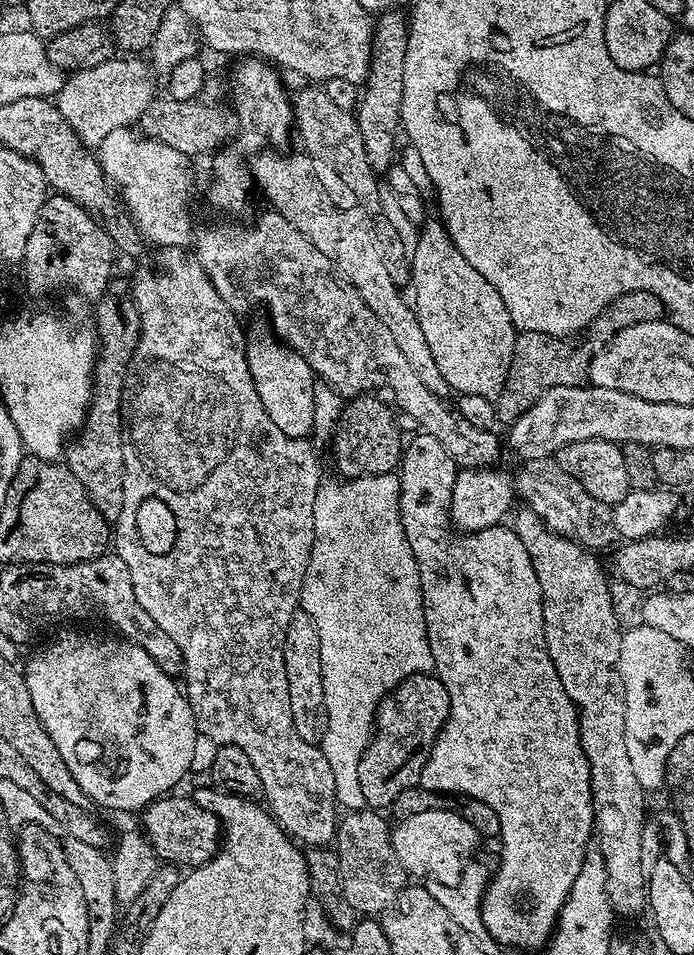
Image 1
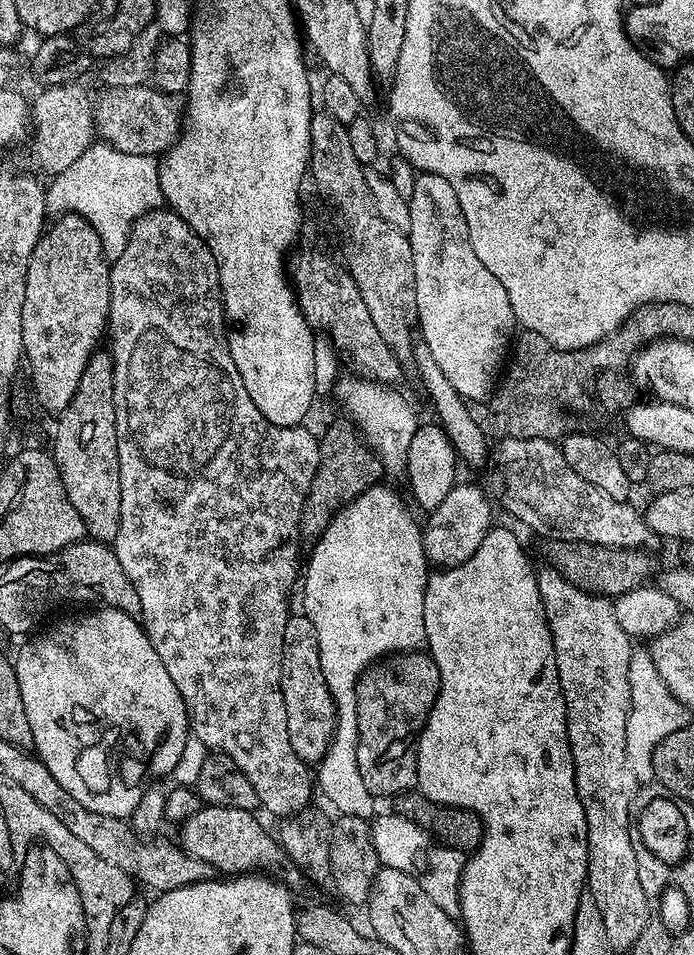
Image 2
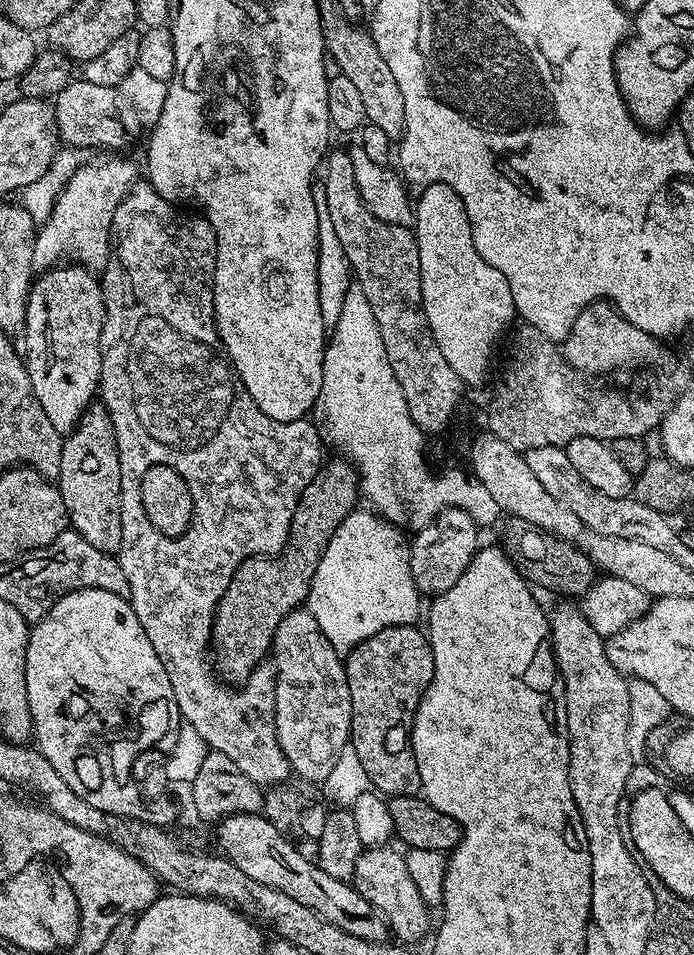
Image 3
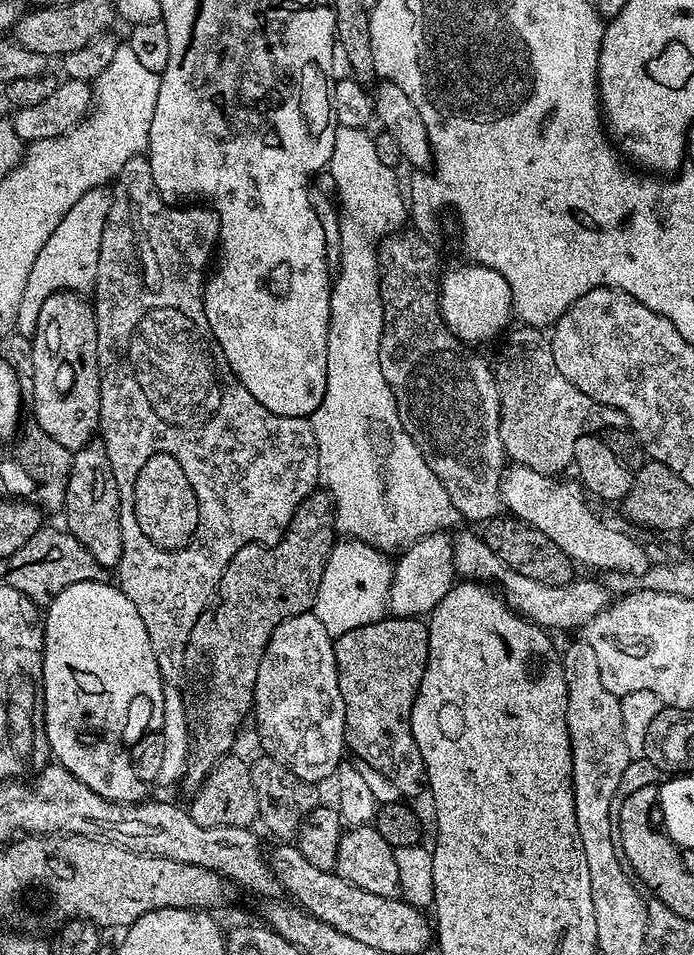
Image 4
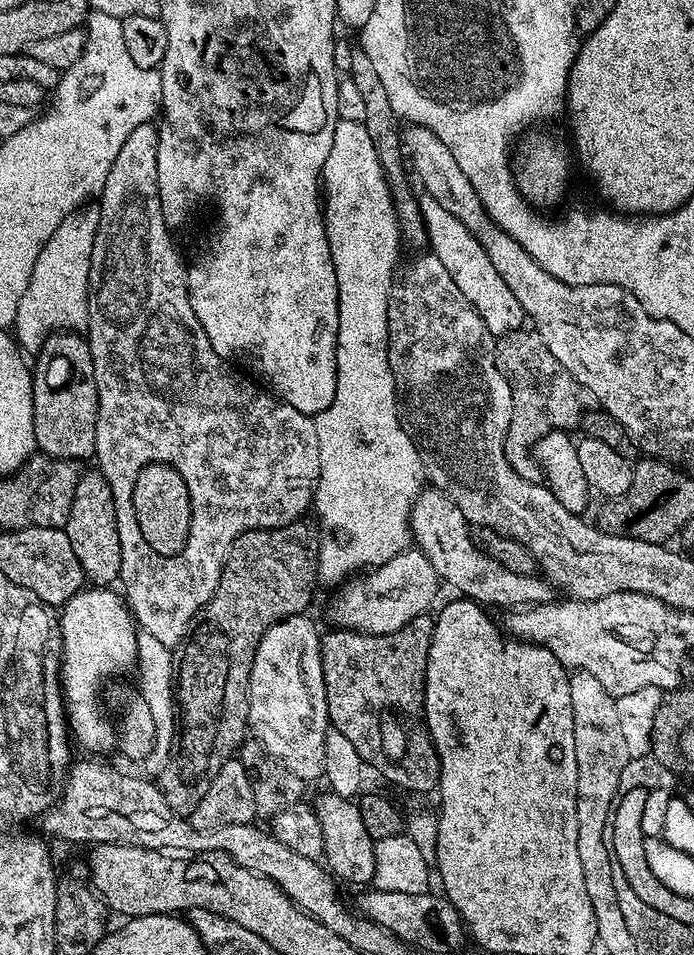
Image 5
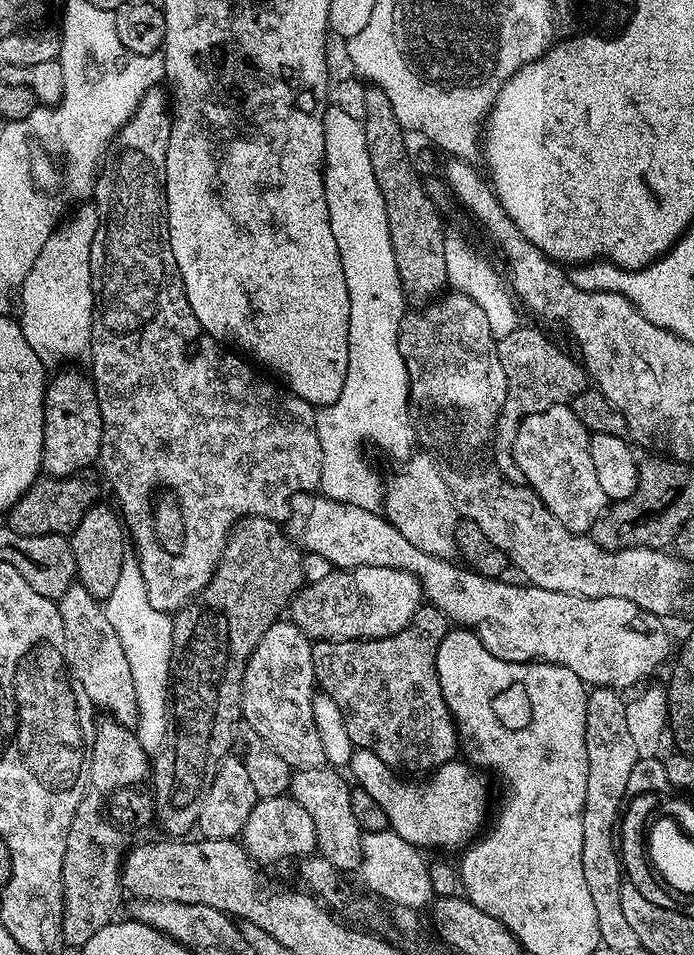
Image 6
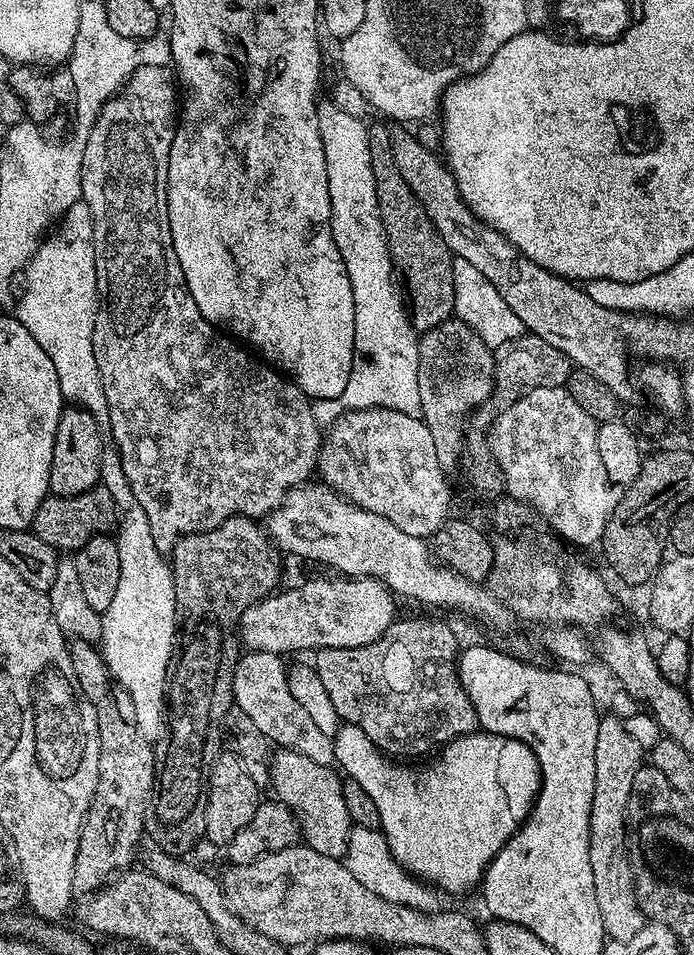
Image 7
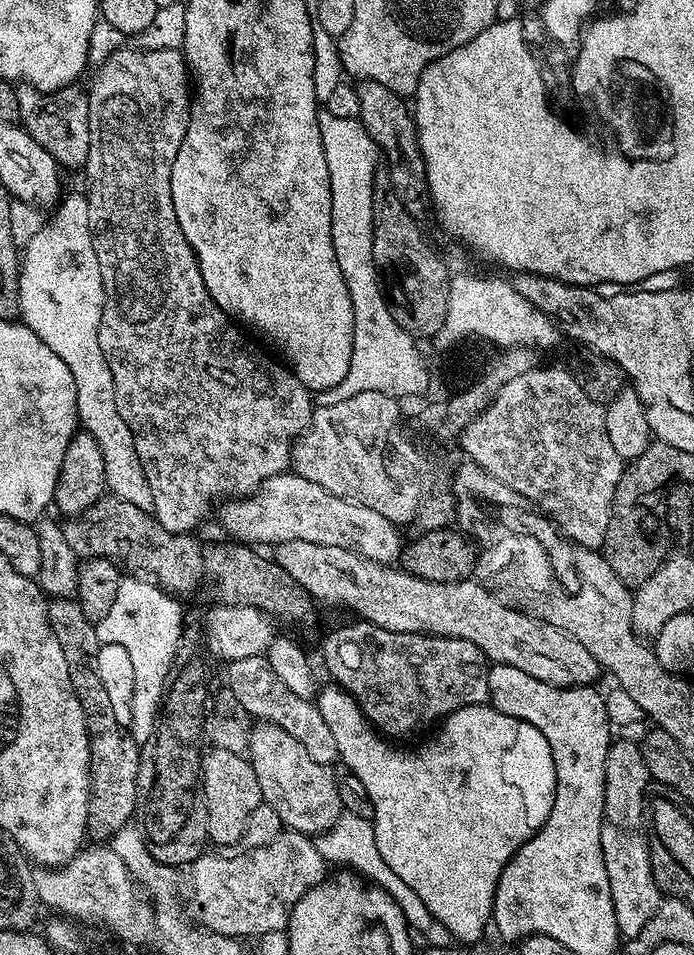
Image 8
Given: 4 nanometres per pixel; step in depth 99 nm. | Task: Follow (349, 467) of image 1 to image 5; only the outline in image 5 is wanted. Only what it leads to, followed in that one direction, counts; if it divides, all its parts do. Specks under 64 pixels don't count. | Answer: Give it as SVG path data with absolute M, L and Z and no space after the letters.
M305 522L287 524L275 530L243 532L232 544L224 562L221 580L213 596L197 610L188 623L182 643L178 648L178 663L174 668L174 695L178 705L178 739L175 741L172 757L166 762L158 778L162 798L170 810L190 814L202 794L210 790L214 774L222 770L227 760L237 755L246 739L248 726L248 687L250 670L254 666L254 654L258 642L270 630L272 624L291 616L307 613L308 603L318 589L316 574L316 532Z

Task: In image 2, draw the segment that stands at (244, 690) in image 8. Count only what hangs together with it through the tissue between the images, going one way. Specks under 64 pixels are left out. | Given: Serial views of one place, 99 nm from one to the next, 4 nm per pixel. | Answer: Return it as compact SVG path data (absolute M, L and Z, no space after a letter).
M289 615L282 646L282 682L280 685L282 698L286 702L286 730L290 730L290 746L294 746L294 754L298 754L298 758L302 758L308 765L319 765L336 729L336 703L332 700L330 690L326 686L326 678L322 678L322 658L318 650L318 634L314 630L314 622L310 622L310 618L306 615Z

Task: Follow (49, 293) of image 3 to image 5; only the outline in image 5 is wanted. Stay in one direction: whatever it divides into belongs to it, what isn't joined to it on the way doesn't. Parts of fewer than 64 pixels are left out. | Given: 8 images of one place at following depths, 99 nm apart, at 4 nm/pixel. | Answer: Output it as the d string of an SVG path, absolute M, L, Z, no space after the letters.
M76 330L53 332L40 347L35 360L32 393L37 449L54 458L87 461L87 456L89 459L96 451L98 422L98 386L87 339Z

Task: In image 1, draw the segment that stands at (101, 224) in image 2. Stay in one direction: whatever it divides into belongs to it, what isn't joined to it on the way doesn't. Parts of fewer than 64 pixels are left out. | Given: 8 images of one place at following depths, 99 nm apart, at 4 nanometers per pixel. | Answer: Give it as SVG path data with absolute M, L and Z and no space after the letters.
M119 128L102 138L98 159L105 176L118 189L119 199L140 230L141 237L157 240L163 248L184 248L193 239L194 223L188 218L188 195L192 192L193 161L186 154L173 150L157 140L151 140L132 128Z

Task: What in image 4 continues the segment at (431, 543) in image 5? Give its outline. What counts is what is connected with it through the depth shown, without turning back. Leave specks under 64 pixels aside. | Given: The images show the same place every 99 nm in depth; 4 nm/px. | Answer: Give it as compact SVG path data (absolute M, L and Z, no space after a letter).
M472 532L455 533L452 542L452 564L456 567L457 577L465 581L501 584L496 586L502 589L504 601L514 609L516 615L524 617L525 620L533 620L539 628L545 630L581 629L599 612L605 611L610 603L608 589L598 580L574 578L570 583L562 586L546 586L546 582L534 582L534 578L526 578L526 574L518 574L510 570L502 562L502 558L498 558L498 554L494 554L494 550L486 546L486 542L477 533L476 536Z

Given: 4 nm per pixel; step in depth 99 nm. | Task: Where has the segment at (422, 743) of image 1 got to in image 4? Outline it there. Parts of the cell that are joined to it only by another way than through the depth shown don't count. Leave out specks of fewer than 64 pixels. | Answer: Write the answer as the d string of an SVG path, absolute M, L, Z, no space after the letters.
M392 616L382 620L376 620L373 624L366 626L358 626L358 630L350 630L346 634L335 637L336 649L334 650L334 658L338 666L338 686L342 690L342 702L346 702L346 722L348 729L344 732L346 748L349 753L352 752L356 756L360 756L359 763L361 765L369 764L376 772L381 772L398 791L404 796L420 796L425 795L428 775L424 769L422 762L422 754L418 750L418 742L414 742L414 734L412 733L412 707L416 701L416 695L420 689L422 682L422 674L428 665L428 625L423 619L413 618L411 616Z

